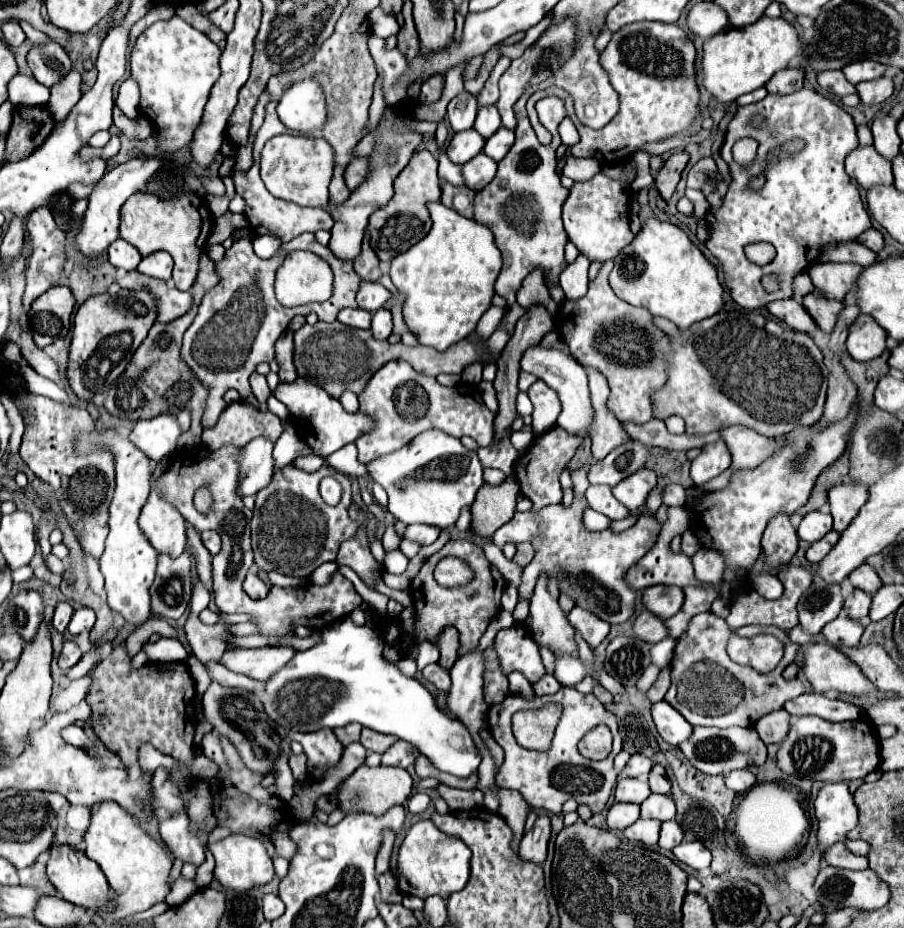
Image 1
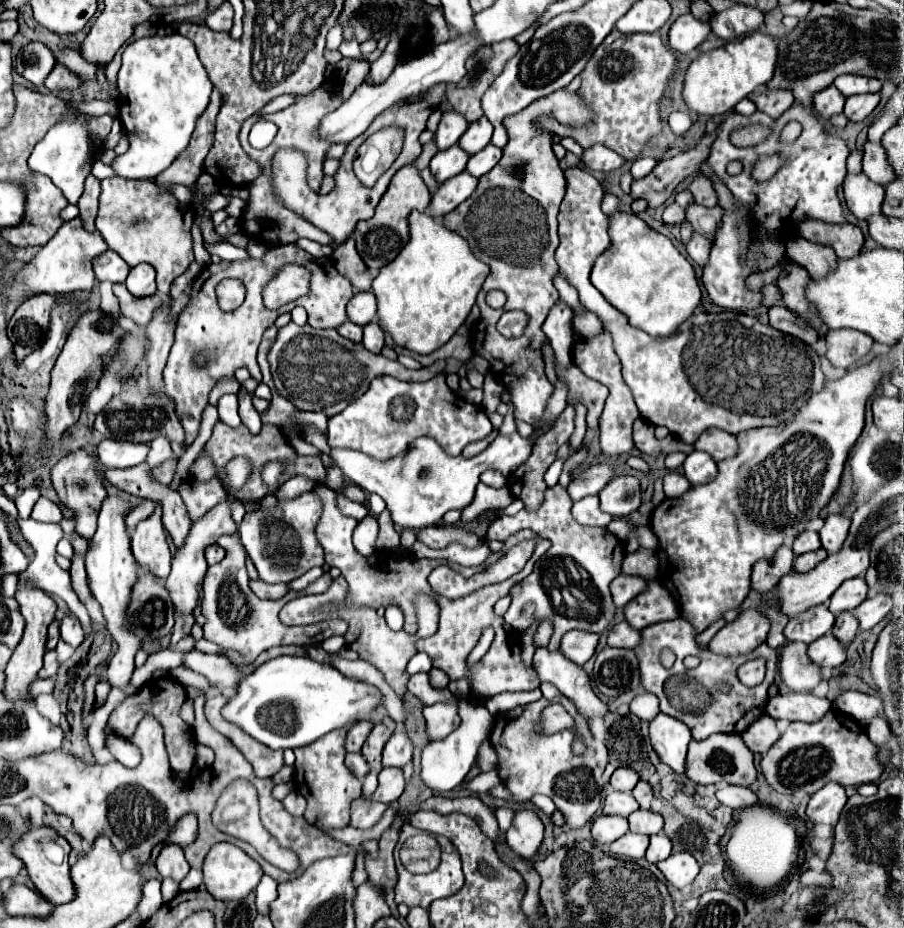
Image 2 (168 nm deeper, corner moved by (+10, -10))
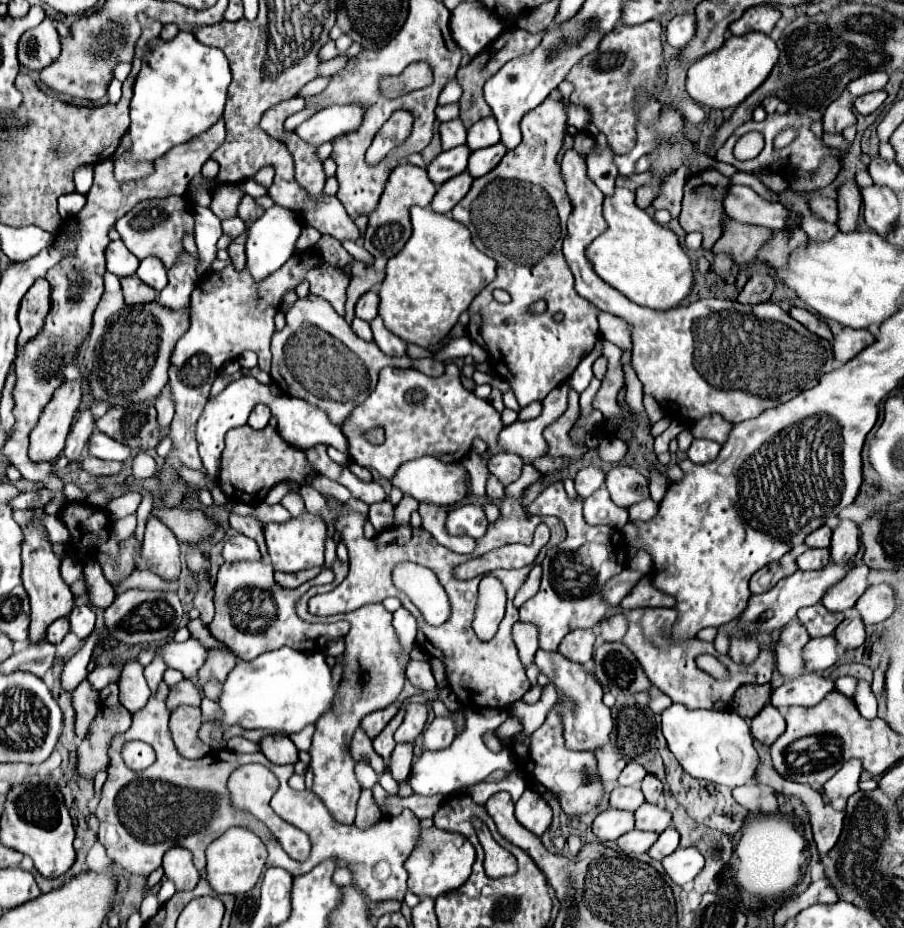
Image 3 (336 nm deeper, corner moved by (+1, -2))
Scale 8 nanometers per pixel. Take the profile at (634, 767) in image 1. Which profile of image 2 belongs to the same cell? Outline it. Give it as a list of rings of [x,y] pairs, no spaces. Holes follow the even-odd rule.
[[[620,767],[612,773],[612,779],[610,779],[610,785],[616,789],[616,791],[626,791],[626,793],[632,793],[634,785],[640,781],[640,775],[630,769],[630,767]]]

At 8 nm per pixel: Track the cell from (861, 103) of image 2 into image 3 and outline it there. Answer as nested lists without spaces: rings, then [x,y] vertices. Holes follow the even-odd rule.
[[[875,91],[875,93],[865,93],[855,99],[855,109],[861,115],[871,115],[875,109],[881,107],[881,103],[887,99],[885,91]]]

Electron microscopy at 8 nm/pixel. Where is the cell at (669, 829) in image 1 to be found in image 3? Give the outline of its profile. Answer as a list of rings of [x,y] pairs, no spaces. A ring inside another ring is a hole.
[[[669,827],[669,829],[665,829],[665,831],[659,835],[659,839],[655,841],[655,845],[653,845],[651,851],[647,851],[647,853],[649,853],[651,859],[661,861],[663,857],[671,855],[677,847],[679,847],[679,833],[677,833],[673,827]]]

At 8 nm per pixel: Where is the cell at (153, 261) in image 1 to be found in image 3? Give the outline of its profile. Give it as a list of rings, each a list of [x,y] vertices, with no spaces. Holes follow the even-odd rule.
[[[157,257],[143,259],[137,269],[137,275],[143,283],[153,287],[155,291],[161,291],[167,285],[167,269],[163,267],[163,263]]]

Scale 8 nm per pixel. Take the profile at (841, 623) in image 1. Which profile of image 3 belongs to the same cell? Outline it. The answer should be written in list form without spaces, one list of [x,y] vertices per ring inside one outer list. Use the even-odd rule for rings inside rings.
[[[833,635],[809,639],[807,647],[803,647],[803,661],[807,671],[825,671],[831,669],[839,659],[837,641]]]

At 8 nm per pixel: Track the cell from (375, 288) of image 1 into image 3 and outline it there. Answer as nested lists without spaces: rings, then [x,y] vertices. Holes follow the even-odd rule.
[[[415,205],[411,207],[411,223],[411,239],[405,243],[399,255],[393,255],[387,261],[379,297],[375,291],[361,295],[355,305],[355,317],[371,321],[377,317],[379,307],[379,317],[391,333],[407,343],[431,347],[455,327],[459,315],[467,311],[475,295],[495,279],[497,263],[481,253],[473,245],[467,227],[449,215]]]

